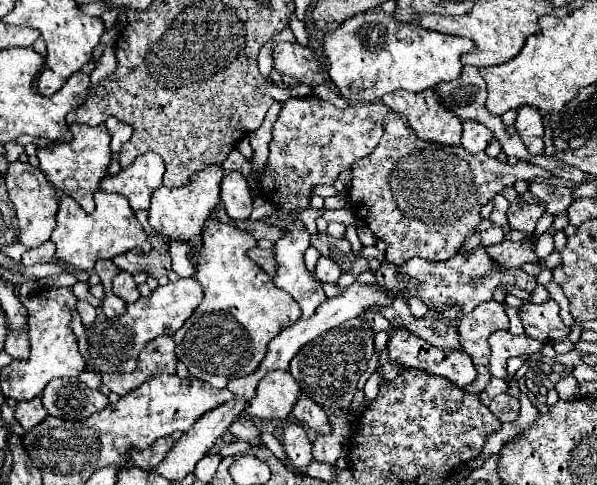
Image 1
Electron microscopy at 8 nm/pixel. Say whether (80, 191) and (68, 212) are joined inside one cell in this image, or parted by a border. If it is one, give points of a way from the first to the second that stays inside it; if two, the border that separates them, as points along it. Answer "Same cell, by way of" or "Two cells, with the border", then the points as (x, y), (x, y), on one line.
Two cells, with the border (61, 194), (71, 196), (87, 213), (92, 213), (95, 210), (94, 194), (99, 189)

